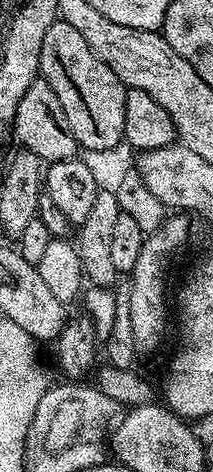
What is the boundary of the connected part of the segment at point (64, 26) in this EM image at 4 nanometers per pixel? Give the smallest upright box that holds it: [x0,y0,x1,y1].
[38,18,127,152]

